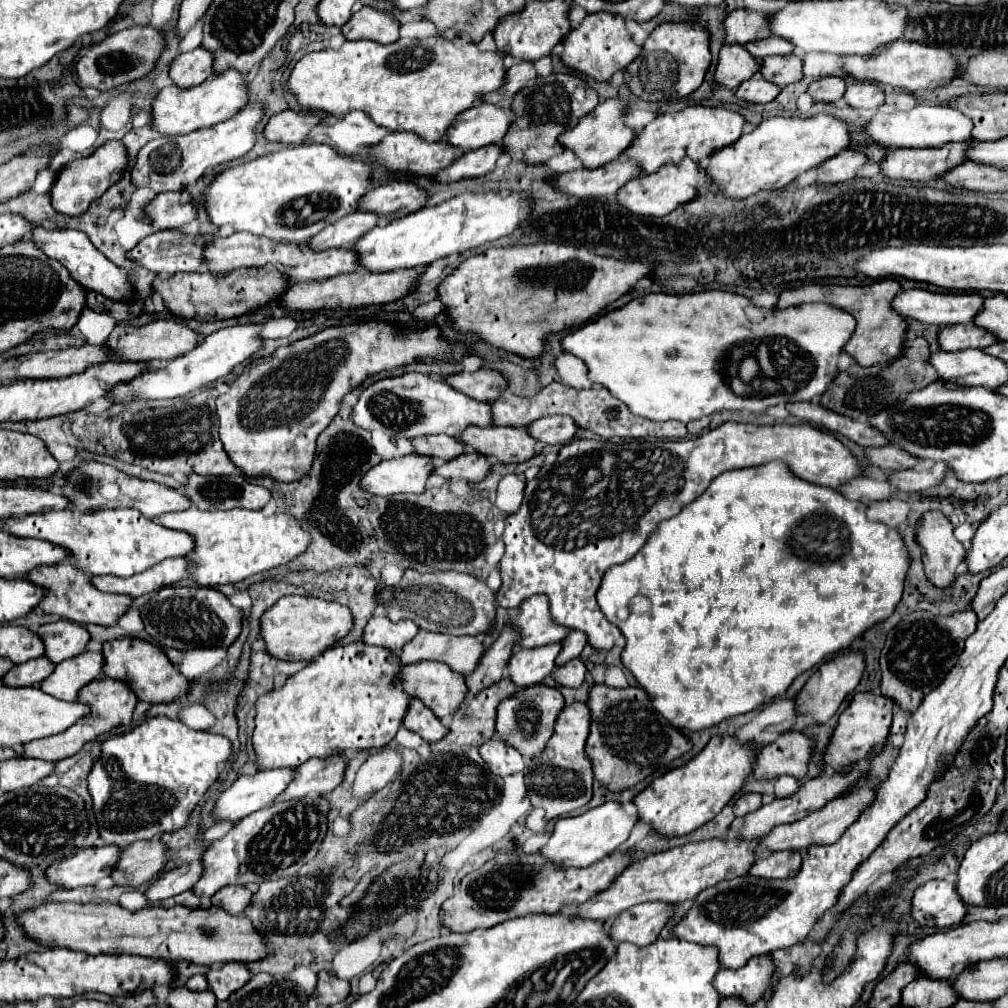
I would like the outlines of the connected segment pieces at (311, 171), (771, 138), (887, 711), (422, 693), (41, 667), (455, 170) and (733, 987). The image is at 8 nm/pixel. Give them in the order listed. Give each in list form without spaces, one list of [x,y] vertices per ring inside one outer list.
[[[305,144],[291,146],[273,154],[265,154],[247,164],[239,164],[221,172],[213,184],[207,188],[207,212],[215,226],[229,224],[237,232],[245,230],[251,234],[267,236],[275,242],[307,242],[325,226],[337,222],[339,218],[355,212],[359,208],[359,200],[371,188],[371,164],[337,154],[329,144]]]
[[[831,114],[803,116],[773,116],[763,120],[753,132],[743,134],[735,144],[713,154],[707,172],[713,178],[713,188],[723,190],[729,198],[747,198],[761,190],[775,190],[791,184],[801,172],[821,166],[841,150],[849,148],[851,130],[845,120]]]
[[[873,692],[855,694],[845,712],[839,716],[839,724],[829,742],[829,752],[825,756],[825,762],[829,762],[829,766],[835,770],[847,770],[851,768],[853,762],[863,760],[875,746],[887,740],[889,726],[893,720],[893,708],[895,702],[883,694],[873,694]]]
[[[433,660],[419,662],[417,666],[403,666],[401,686],[405,686],[405,694],[413,694],[413,698],[425,702],[439,720],[455,714],[467,692],[461,674],[449,670],[443,662]]]
[[[41,656],[37,660],[29,660],[25,664],[13,666],[5,674],[5,678],[1,678],[1,684],[5,684],[5,686],[37,686],[53,672],[53,668],[55,666],[45,656]]]
[[[489,144],[479,150],[467,152],[465,156],[457,158],[449,168],[441,170],[437,176],[439,182],[457,182],[463,178],[479,178],[491,172],[499,160],[499,156],[505,154],[505,146],[501,144]]]
[[[757,956],[737,970],[721,968],[713,980],[713,986],[723,998],[729,998],[729,996],[743,998],[747,1004],[753,1006],[771,988],[775,976],[777,976],[777,968],[773,958]]]

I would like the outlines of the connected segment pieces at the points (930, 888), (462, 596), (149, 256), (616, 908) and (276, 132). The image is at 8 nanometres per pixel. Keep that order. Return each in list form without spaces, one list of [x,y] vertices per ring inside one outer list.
[[[931,880],[915,890],[911,916],[923,926],[959,926],[967,912],[969,906],[957,894],[953,882]]]
[[[405,570],[397,586],[383,586],[375,598],[385,606],[391,622],[411,620],[429,632],[477,636],[485,634],[495,620],[495,592],[475,576],[461,572],[421,574],[417,570]]]
[[[159,230],[147,236],[145,240],[141,240],[127,256],[161,276],[175,274],[175,272],[201,272],[201,268],[205,266],[205,260],[201,258],[203,244],[205,244],[203,240],[195,242],[195,236],[183,234],[181,230]]]
[[[713,838],[705,842],[695,842],[695,844],[683,844],[679,848],[671,848],[659,854],[651,854],[639,862],[633,862],[629,870],[625,870],[613,884],[611,888],[599,892],[593,896],[589,902],[581,904],[575,914],[583,918],[593,918],[593,920],[611,920],[619,916],[623,910],[629,910],[635,904],[641,902],[685,902],[693,900],[701,890],[715,886],[717,882],[745,876],[749,874],[749,866],[757,860],[755,850],[759,846],[761,838],[755,840],[737,840],[737,838]]]
[[[283,110],[277,116],[271,116],[265,126],[265,136],[269,140],[301,144],[307,140],[309,132],[321,122],[317,114],[299,114],[293,110]]]

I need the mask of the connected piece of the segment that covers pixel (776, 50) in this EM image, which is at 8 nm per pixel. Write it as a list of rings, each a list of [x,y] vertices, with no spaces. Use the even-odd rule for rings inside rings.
[[[765,38],[765,40],[757,40],[757,42],[749,42],[749,44],[745,44],[745,48],[755,58],[763,60],[763,58],[773,56],[773,54],[779,54],[779,56],[791,54],[795,46],[791,42],[785,42],[785,38]]]

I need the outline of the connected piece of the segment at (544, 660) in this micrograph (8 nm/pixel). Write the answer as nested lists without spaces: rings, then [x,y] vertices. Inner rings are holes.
[[[547,644],[541,648],[515,652],[507,666],[511,682],[519,688],[527,688],[543,682],[543,678],[547,678],[553,672],[559,650],[561,644]]]

